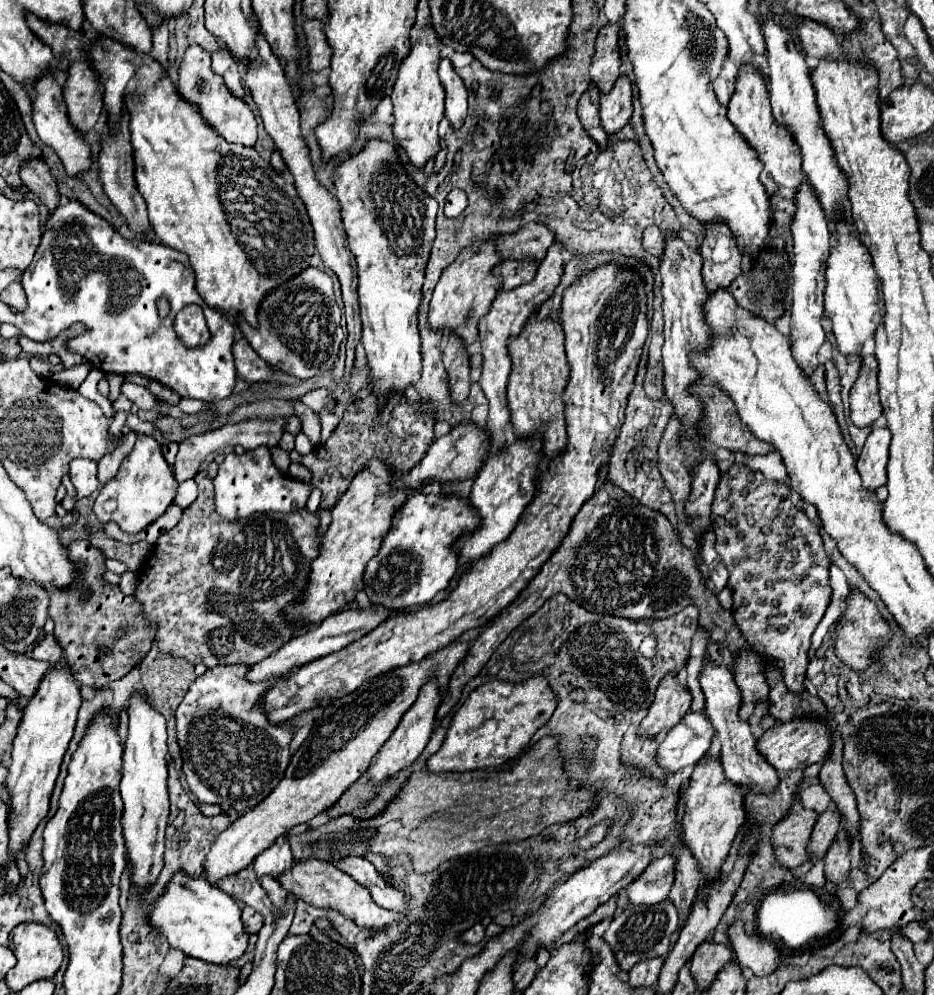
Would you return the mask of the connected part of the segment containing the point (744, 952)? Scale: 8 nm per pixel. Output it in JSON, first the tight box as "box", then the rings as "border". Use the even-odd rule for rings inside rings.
{"box":[727,920,781,976],"border":[[[737,920],[729,926],[727,938],[733,944],[737,962],[749,968],[755,976],[767,976],[775,972],[781,964],[779,950],[775,946],[765,946],[765,936],[751,936],[745,932],[745,922]]]}

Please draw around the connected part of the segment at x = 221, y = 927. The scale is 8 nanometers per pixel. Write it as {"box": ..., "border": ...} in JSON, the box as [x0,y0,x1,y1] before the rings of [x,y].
{"box":[151,872,249,966],"border":[[[183,872],[171,878],[165,894],[153,904],[151,924],[159,928],[163,936],[167,936],[173,948],[219,966],[239,960],[249,944],[249,934],[245,932],[237,900],[225,894],[221,888],[211,886],[205,878],[187,878]]]}

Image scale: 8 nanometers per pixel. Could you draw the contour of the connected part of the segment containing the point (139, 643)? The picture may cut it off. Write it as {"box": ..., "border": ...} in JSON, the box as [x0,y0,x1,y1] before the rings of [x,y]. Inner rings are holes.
{"box":[49,544,157,690],"border":[[[73,544],[69,548],[71,560],[81,570],[81,588],[89,588],[93,594],[89,600],[79,600],[79,590],[51,590],[51,606],[49,616],[55,622],[53,636],[59,642],[59,646],[65,652],[65,662],[69,670],[73,672],[73,678],[89,686],[93,690],[107,688],[111,682],[123,678],[129,674],[151,650],[157,626],[153,626],[149,620],[145,620],[142,605],[134,596],[123,596],[119,586],[113,586],[103,580],[105,568],[105,556],[97,552],[89,544]],[[125,628],[125,636],[117,636],[117,630]],[[99,646],[109,648],[109,654],[103,656],[99,652]]]}

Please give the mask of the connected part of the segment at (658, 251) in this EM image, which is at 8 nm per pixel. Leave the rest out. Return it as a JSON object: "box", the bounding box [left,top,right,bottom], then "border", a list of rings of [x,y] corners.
{"box":[643,226,665,256],"border":[[[649,226],[643,232],[643,248],[653,254],[653,256],[661,256],[665,250],[665,232],[657,226]]]}

